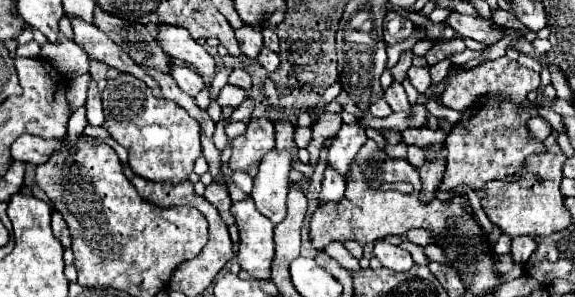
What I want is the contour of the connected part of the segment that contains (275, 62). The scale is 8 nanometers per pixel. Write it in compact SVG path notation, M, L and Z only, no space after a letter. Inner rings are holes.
M263 49L261 55L257 57L257 61L271 73L271 71L277 71L279 69L279 55L269 51L269 49Z

